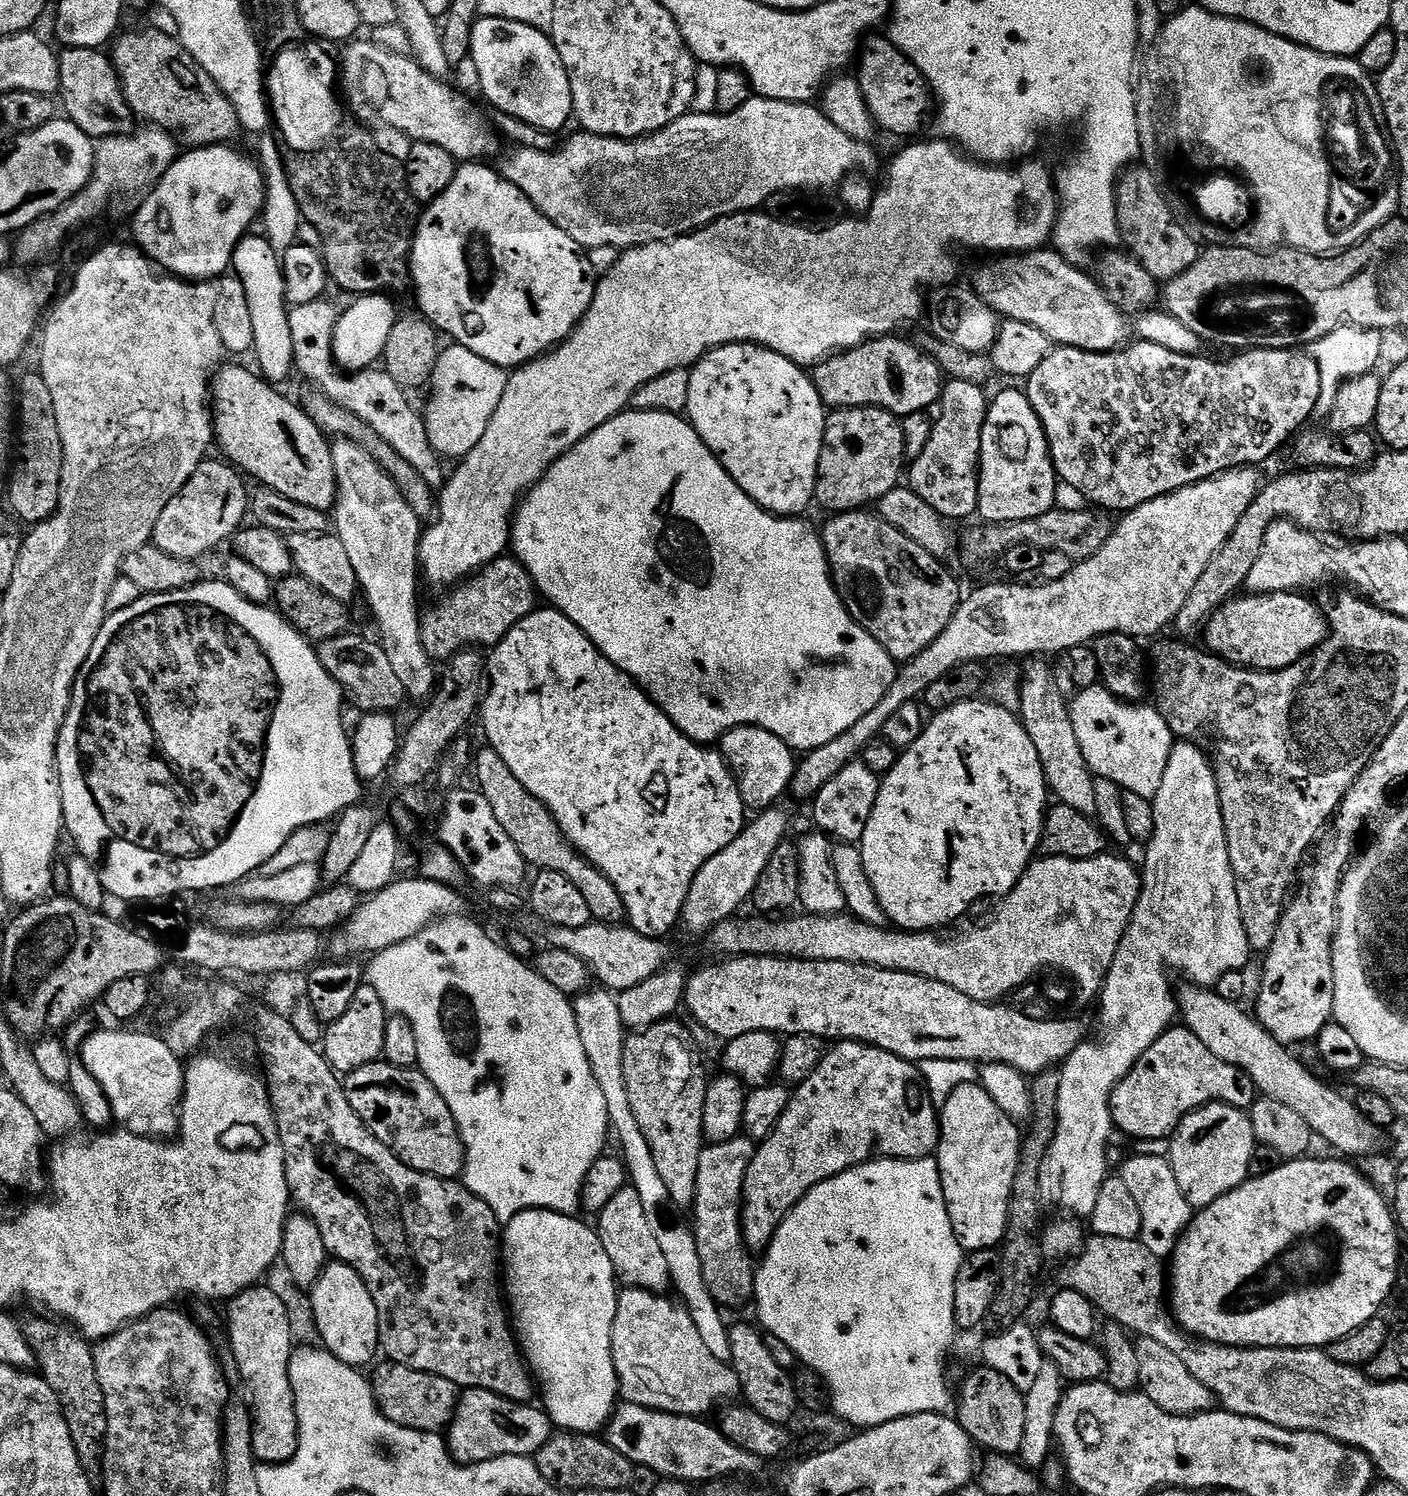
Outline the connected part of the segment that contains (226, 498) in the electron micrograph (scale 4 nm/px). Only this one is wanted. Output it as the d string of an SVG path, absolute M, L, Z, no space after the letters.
M205 458L198 466L198 470L194 470L194 474L186 482L186 486L182 486L182 490L178 490L178 494L166 506L166 510L162 514L159 528L158 543L162 550L166 550L166 554L174 554L175 556L186 556L189 558L200 558L203 552L208 552L211 548L219 546L223 540L231 541L236 533L240 531L245 523L246 517L250 512L250 488L247 488L245 477L241 475L237 469L223 459Z

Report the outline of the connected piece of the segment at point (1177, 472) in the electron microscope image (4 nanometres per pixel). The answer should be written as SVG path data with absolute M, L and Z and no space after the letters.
M1137 339L1135 343L1129 343L1114 352L1087 352L1078 348L1056 346L1051 349L1052 353L1049 351L1045 355L1038 367L1027 373L1026 395L1044 427L1048 439L1048 452L1052 455L1052 465L1056 468L1057 477L1063 483L1074 486L1074 490L1081 492L1089 505L1112 514L1132 512L1154 498L1168 496L1179 488L1197 484L1206 478L1216 476L1219 472L1227 472L1229 468L1260 466L1263 460L1270 459L1284 443L1287 445L1307 425L1304 423L1314 416L1316 403L1321 400L1320 375L1316 360L1304 350L1250 348L1229 355L1232 356L1229 360L1207 360L1204 354L1197 356L1178 354L1142 339Z

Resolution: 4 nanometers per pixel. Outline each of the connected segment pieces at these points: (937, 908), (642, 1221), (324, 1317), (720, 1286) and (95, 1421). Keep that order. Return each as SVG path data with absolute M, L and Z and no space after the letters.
M977 698L958 702L954 706L943 708L941 712L935 713L925 723L920 737L909 748L903 749L897 755L896 764L882 776L878 798L870 814L870 822L866 822L866 830L858 842L866 877L870 880L870 886L873 887L874 894L889 921L897 929L906 932L936 930L941 926L948 926L959 921L963 917L960 915L975 900L980 900L983 896L996 896L995 898L1007 896L1008 891L1020 881L1022 874L1037 855L1040 847L1040 831L1044 825L1044 814L1049 807L1050 789L1048 780L1044 777L1042 762L1038 758L1038 750L1034 750L1034 742L1030 742L1030 734L1026 734L1024 724L1015 711L1003 708L991 699Z
M630 1186L618 1190L610 1202L598 1214L600 1241L616 1271L616 1279L621 1285L630 1288L645 1288L648 1292L664 1294L669 1291L670 1277L666 1266L666 1257L658 1246L652 1233L650 1221L646 1219L646 1210L638 1199L638 1190Z
M329 1262L318 1282L310 1289L312 1296L312 1316L316 1319L316 1332L323 1347L334 1358L346 1362L351 1368L363 1369L377 1359L380 1347L380 1327L378 1326L378 1306L370 1298L370 1290L362 1282L358 1270L348 1264Z
M741 1134L730 1142L708 1144L698 1162L696 1200L690 1215L696 1219L694 1231L698 1254L704 1260L704 1277L710 1294L717 1304L736 1304L753 1295L754 1260L750 1249L744 1245L740 1229L740 1205L744 1196L746 1170L754 1158L757 1145Z
M56 1318L44 1319L48 1320L27 1321L24 1333L36 1356L39 1375L43 1376L50 1390L54 1390L62 1406L66 1426L70 1426L70 1438L74 1438L74 1450L78 1450L80 1465L88 1477L99 1477L104 1470L104 1438L108 1434L108 1427L93 1345L71 1324Z

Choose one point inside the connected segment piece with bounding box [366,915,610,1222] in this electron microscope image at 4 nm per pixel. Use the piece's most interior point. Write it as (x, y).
(501, 1045)

